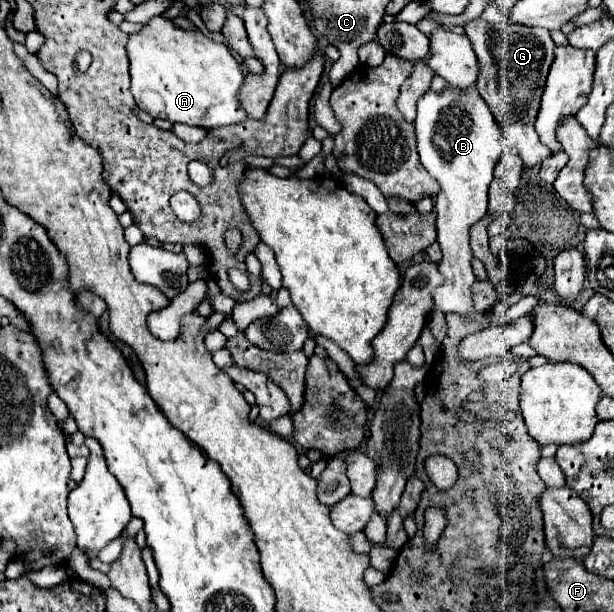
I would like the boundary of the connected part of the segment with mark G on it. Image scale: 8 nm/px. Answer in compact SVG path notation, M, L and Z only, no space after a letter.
M469 21L465 23L465 31L481 67L481 73L477 79L477 89L481 93L481 99L487 103L495 121L499 123L505 141L519 149L519 155L525 163L525 171L529 171L531 167L535 167L537 163L541 163L551 155L551 151L539 141L539 135L535 131L535 117L537 117L537 107L541 101L545 77L553 63L555 43L549 31L529 29L523 25L509 25L509 27L501 27L499 31L499 25Z

